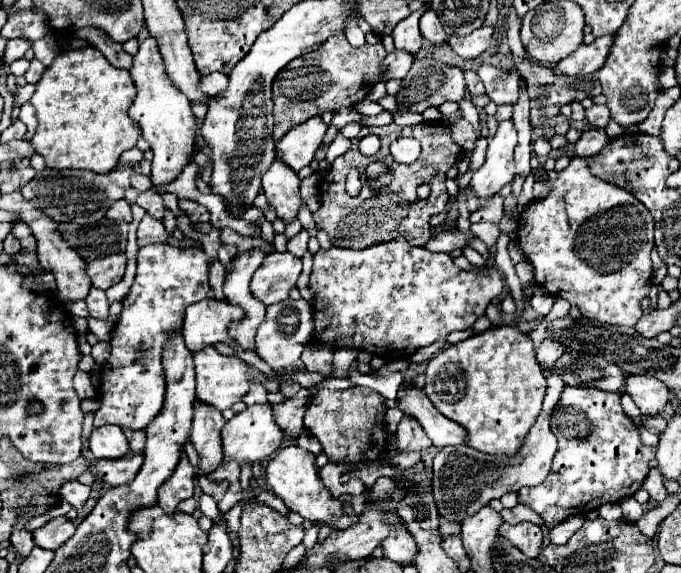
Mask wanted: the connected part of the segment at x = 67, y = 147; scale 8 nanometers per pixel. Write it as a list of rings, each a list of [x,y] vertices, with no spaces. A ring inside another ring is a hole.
[[[84,46],[78,50],[60,52],[44,70],[30,100],[38,116],[38,128],[32,138],[36,152],[44,156],[48,168],[84,168],[92,172],[110,172],[116,166],[118,156],[124,150],[134,148],[138,136],[142,134],[140,124],[128,116],[128,104],[132,104],[132,96],[136,96],[136,88],[132,88],[128,70],[112,66],[98,48]]]

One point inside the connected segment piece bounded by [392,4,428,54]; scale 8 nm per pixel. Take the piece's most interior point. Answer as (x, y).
(406, 35)

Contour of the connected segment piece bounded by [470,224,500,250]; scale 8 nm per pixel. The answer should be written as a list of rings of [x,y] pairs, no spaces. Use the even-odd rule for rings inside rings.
[[[472,224],[470,228],[472,228],[472,232],[488,246],[488,250],[496,244],[496,238],[498,238],[498,234],[500,234],[498,224]]]

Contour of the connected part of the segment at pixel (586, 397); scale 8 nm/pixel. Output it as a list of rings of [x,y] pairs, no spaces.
[[[566,386],[552,416],[552,432],[558,438],[558,452],[552,462],[552,470],[538,486],[526,486],[518,490],[520,504],[538,512],[548,528],[570,516],[586,516],[590,510],[600,508],[606,502],[620,502],[632,496],[648,474],[648,462],[654,458],[654,446],[644,446],[634,422],[624,414],[620,406],[620,394],[600,392],[598,388],[572,388]]]

